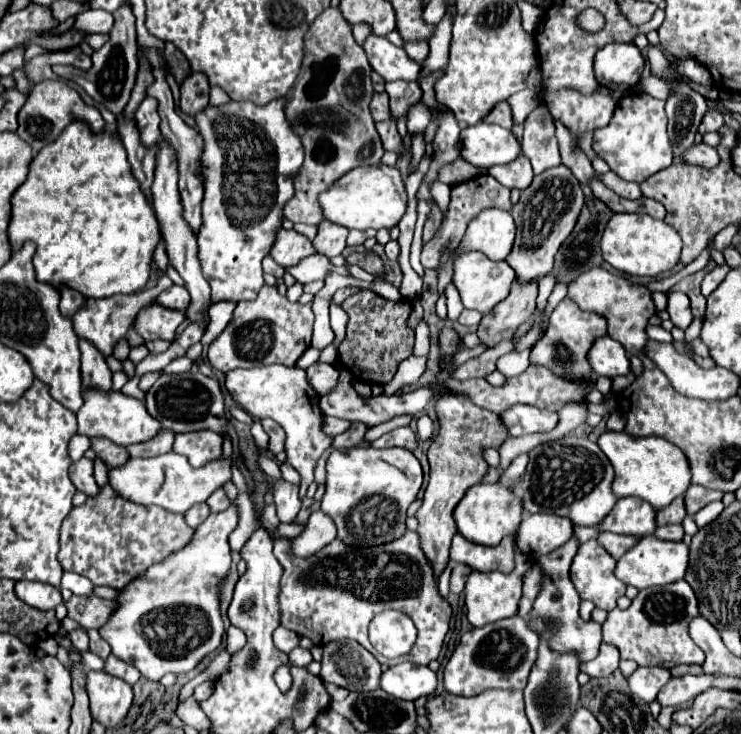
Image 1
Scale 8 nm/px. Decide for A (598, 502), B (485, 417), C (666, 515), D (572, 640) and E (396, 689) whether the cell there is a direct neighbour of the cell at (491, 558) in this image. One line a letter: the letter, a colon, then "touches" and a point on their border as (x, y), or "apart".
A: apart
B: touches (449, 547)
C: apart
D: apart
E: apart

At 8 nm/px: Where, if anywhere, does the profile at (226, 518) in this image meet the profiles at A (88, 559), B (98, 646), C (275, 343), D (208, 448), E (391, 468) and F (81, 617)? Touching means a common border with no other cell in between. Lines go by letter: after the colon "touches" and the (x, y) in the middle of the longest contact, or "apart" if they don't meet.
A: touches (160, 561)
B: touches (105, 641)
C: apart
D: apart
E: apart
F: touches (110, 615)

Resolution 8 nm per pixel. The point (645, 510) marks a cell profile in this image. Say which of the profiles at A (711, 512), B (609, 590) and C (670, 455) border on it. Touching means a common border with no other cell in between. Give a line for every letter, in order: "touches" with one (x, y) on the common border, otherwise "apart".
A: apart
B: touches (589, 540)
C: touches (640, 498)

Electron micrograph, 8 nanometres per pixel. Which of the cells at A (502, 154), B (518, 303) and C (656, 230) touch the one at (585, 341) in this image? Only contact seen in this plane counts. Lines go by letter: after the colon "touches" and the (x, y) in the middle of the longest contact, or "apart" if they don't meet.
A: apart
B: apart
C: apart

